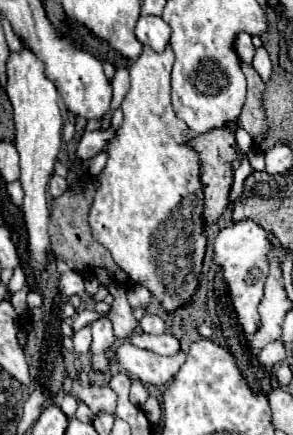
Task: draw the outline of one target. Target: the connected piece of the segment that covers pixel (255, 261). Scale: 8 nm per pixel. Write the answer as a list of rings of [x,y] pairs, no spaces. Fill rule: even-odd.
[[[240,221],[234,223],[234,227],[226,227],[218,233],[214,241],[214,263],[222,271],[222,277],[228,285],[228,293],[238,317],[238,323],[242,325],[246,335],[254,335],[260,327],[260,315],[258,315],[258,303],[264,293],[264,281],[268,277],[268,261],[266,255],[272,249],[272,243],[268,239],[268,233],[254,221]]]

